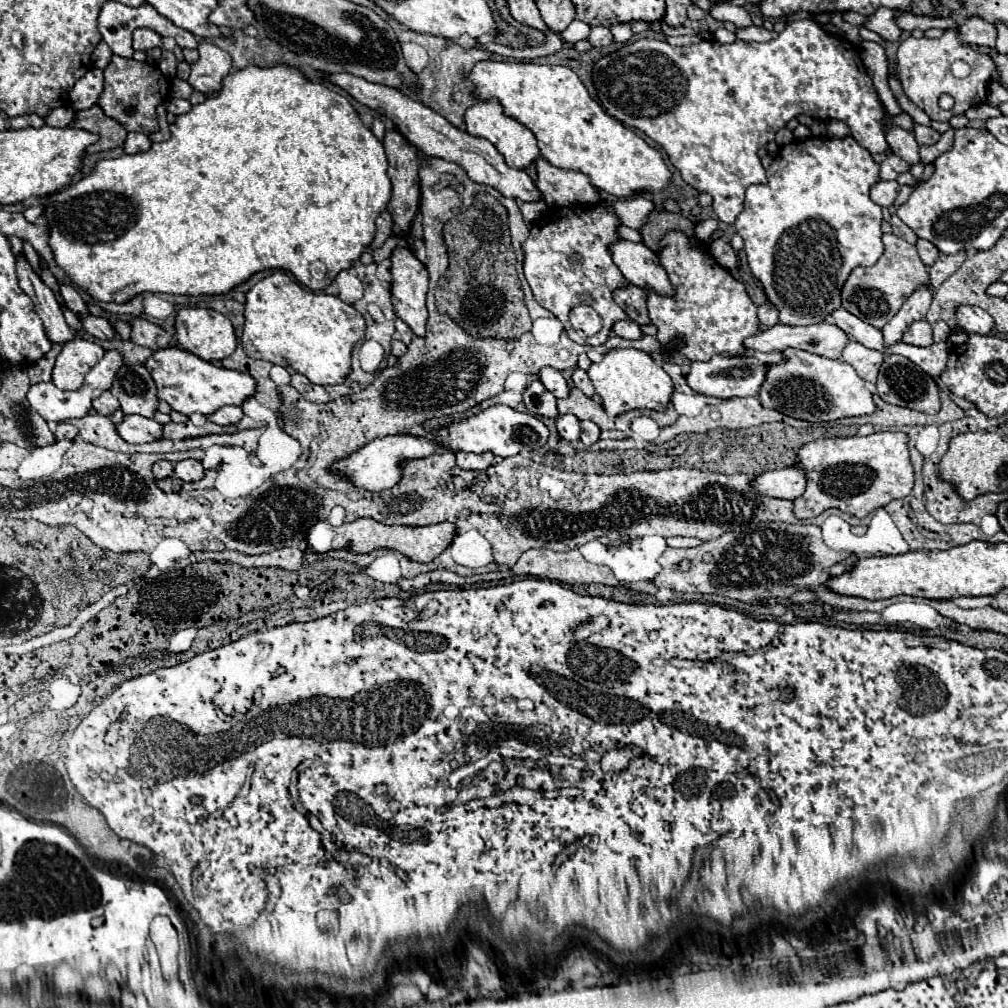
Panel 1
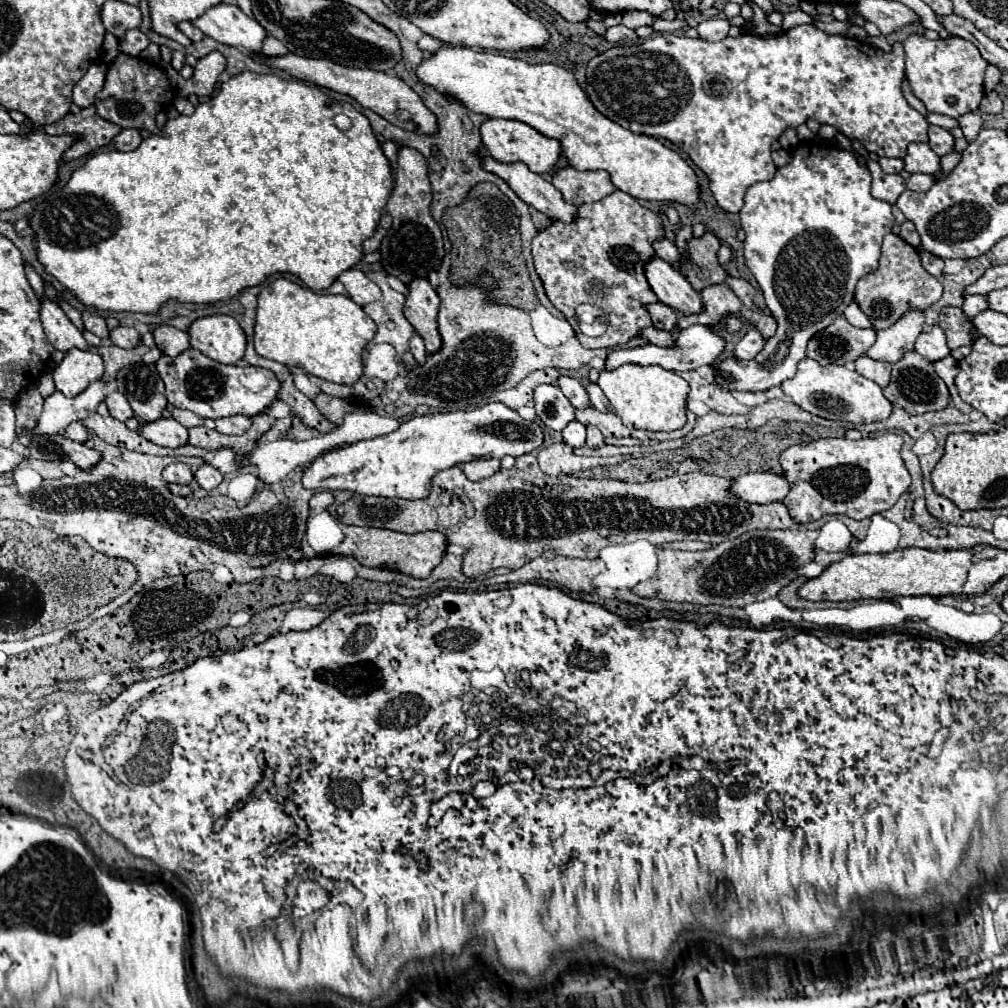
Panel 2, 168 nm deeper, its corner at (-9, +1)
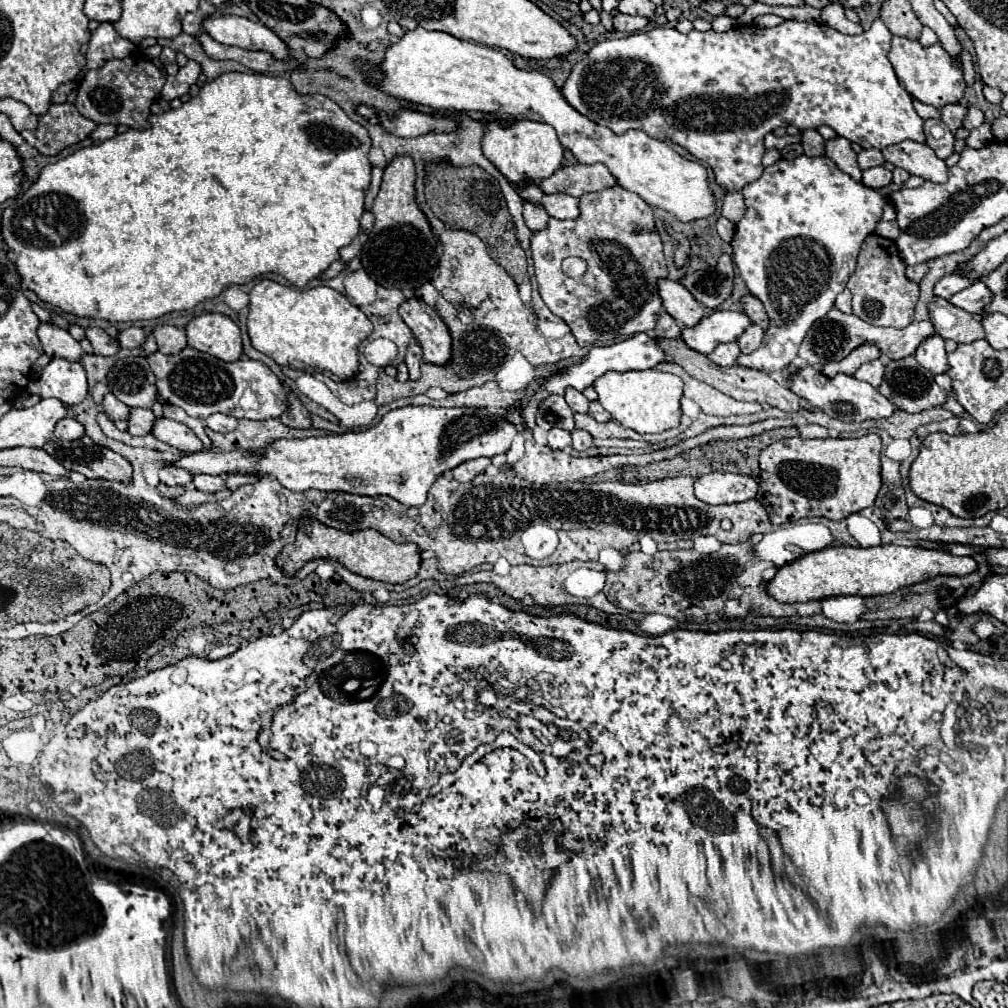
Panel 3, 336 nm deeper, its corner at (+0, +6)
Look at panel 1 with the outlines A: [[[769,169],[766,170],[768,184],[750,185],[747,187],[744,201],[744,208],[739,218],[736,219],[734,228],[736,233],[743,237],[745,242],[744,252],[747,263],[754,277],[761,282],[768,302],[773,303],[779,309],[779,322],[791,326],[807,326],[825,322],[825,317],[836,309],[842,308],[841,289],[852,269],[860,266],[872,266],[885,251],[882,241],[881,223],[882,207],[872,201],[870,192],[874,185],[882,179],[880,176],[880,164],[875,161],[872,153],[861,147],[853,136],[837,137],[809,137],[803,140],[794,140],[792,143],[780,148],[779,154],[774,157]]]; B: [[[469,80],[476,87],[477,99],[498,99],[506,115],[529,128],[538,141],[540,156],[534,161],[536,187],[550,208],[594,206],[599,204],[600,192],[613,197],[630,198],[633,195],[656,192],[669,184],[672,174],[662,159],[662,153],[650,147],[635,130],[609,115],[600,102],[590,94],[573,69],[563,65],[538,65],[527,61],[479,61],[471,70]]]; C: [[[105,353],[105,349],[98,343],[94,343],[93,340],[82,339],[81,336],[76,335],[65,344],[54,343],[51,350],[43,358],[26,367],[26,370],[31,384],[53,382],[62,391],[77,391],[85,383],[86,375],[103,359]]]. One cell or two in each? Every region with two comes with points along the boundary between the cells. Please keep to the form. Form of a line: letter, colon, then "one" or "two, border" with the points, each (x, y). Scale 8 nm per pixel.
A: one
B: two, border (540, 156), (555, 166), (579, 170), (598, 191)
C: two, border (64, 344), (56, 355), (52, 367), (52, 381)

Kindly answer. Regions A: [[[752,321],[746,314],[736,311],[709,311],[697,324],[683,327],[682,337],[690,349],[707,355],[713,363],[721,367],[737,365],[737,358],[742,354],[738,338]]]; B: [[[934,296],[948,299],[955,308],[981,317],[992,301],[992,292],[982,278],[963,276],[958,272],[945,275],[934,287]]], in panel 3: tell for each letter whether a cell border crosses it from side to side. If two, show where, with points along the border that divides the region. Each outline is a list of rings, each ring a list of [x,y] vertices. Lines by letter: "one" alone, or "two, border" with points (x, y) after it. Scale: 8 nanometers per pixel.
A: two, border (737, 340), (720, 343), (707, 355)
B: two, border (982, 280), (976, 280), (955, 292), (948, 299)

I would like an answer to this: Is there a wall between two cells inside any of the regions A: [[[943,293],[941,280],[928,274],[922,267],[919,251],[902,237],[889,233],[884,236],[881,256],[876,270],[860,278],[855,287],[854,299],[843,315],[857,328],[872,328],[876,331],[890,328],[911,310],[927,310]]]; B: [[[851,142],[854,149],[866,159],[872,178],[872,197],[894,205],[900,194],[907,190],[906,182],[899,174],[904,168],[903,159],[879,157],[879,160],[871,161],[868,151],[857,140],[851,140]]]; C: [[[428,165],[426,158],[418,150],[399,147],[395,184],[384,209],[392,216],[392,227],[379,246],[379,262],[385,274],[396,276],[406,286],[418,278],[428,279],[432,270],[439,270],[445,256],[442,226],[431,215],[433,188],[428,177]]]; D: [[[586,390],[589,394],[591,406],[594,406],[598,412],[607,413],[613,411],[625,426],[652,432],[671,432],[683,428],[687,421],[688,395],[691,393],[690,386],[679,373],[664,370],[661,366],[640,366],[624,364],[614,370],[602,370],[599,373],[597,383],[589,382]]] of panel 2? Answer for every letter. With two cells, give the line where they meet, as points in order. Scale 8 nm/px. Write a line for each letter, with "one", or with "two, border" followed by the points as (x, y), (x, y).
A: two, border (854, 298), (863, 312), (873, 326)
B: two, border (877, 160), (877, 164), (883, 171), (898, 174)
C: one
D: two, border (597, 382), (605, 396), (612, 409)

